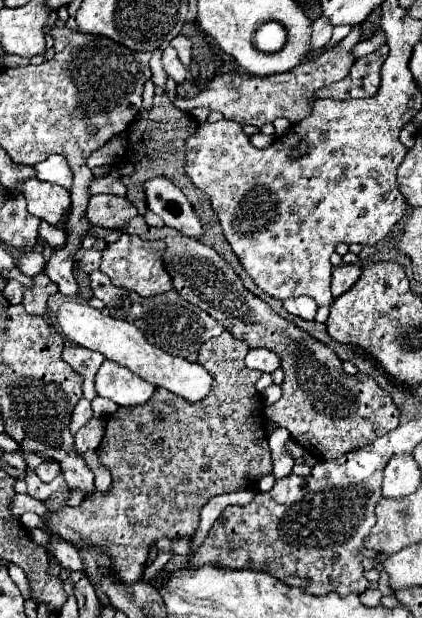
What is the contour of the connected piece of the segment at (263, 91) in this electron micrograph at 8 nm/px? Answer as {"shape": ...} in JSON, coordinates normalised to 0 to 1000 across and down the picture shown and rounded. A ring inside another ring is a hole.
{"shape":[[[841,39],[832,45],[832,52],[784,81],[746,87],[742,94],[727,94],[723,100],[713,100],[713,107],[699,107],[694,113],[675,117],[675,120],[647,120],[637,126],[581,126],[581,120],[571,117],[552,117],[552,120],[524,120],[509,123],[486,146],[476,146],[462,159],[419,159],[415,172],[419,175],[491,175],[491,178],[519,178],[538,194],[552,194],[571,204],[581,201],[600,201],[609,207],[618,207],[623,201],[642,201],[652,191],[671,188],[680,191],[690,201],[713,197],[723,188],[732,188],[737,181],[737,155],[746,146],[799,133],[808,126],[818,126],[827,120],[832,104],[841,100],[827,87],[827,81],[855,65],[855,45],[851,39]]]}

